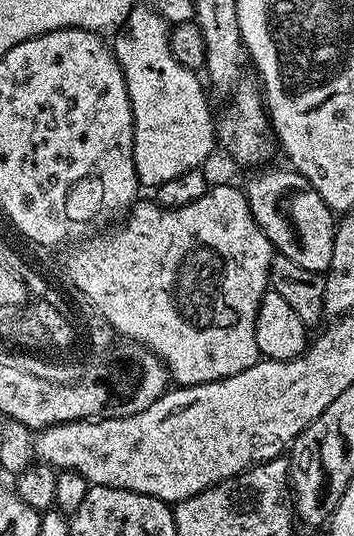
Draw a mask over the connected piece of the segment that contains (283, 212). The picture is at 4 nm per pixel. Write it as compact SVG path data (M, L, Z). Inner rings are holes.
M265 166L254 171L257 173L243 184L251 214L266 238L272 242L276 255L291 258L291 262L303 266L303 270L315 270L324 274L331 266L331 254L335 254L338 226L335 214L327 202L319 198L317 191L309 187L307 178L288 166L273 167Z

